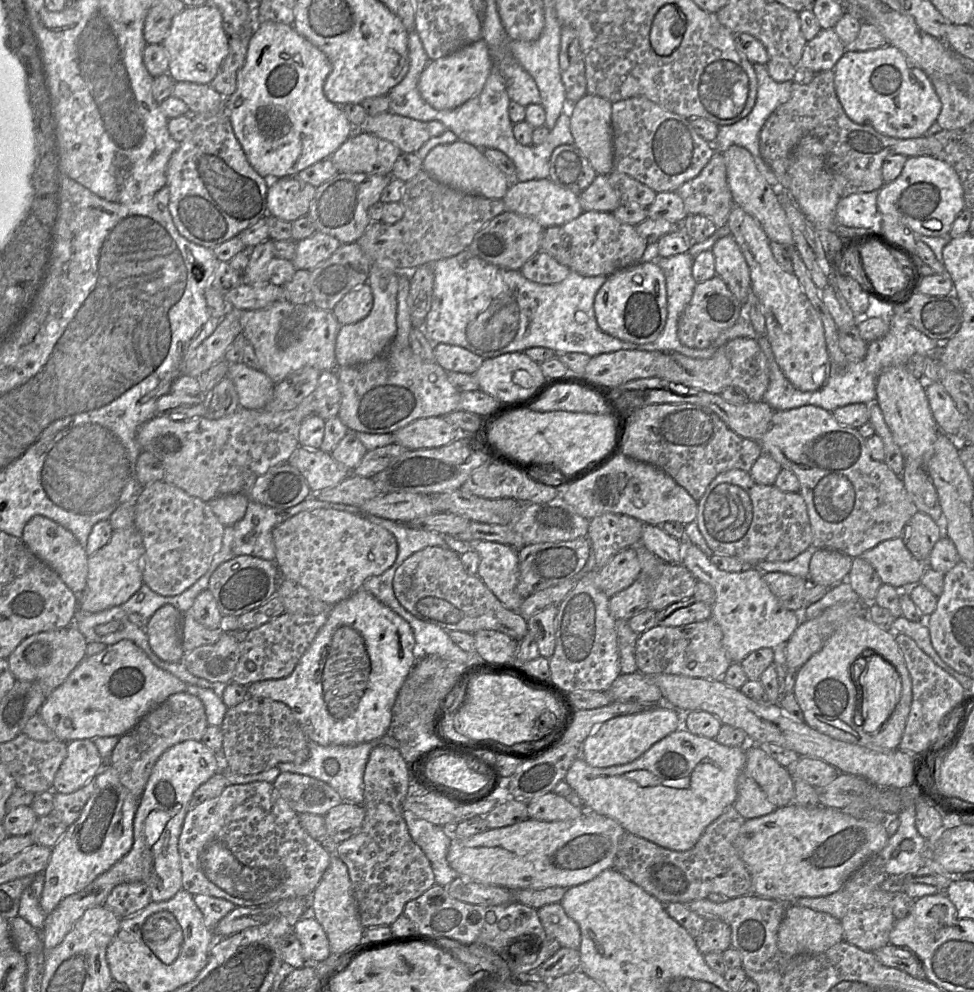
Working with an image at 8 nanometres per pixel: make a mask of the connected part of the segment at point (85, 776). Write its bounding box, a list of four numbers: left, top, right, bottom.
[51,740,103,794]

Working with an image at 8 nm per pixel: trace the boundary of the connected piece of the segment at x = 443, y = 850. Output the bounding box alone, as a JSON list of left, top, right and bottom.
[403,810,457,887]

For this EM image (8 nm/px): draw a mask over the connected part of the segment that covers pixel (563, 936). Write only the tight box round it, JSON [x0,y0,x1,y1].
[537,903,581,951]

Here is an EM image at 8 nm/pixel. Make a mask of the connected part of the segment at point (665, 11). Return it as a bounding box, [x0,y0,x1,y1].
[650,4,684,56]

